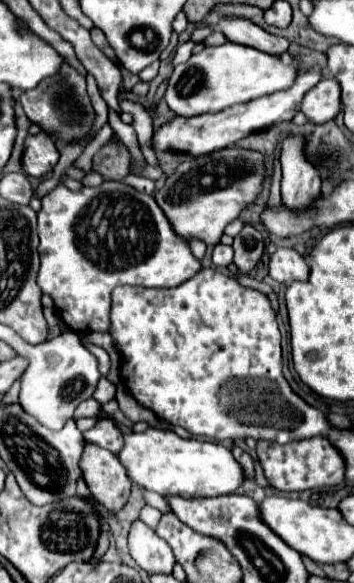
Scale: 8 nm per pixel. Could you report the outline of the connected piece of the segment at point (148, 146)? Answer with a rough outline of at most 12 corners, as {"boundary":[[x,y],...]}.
{"boundary":[[119,101],[122,112],[133,115],[146,162],[158,166],[152,149],[153,119],[141,104]]}

